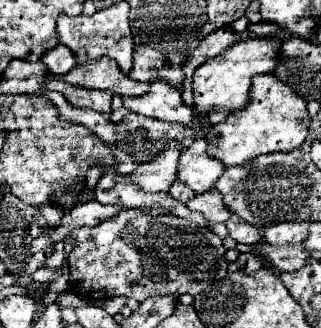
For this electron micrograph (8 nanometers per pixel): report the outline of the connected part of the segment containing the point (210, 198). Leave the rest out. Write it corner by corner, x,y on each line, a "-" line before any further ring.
211,188
209,192
203,192
203,194
197,194
193,196
189,202
187,202
187,208
195,210
195,212
201,212
203,218
207,220
209,228
215,226
217,222
227,222
229,220
229,210
223,206
223,200
221,200
221,194

